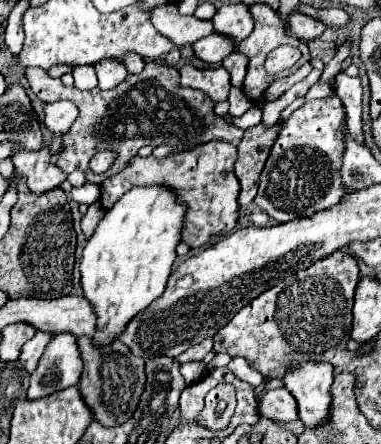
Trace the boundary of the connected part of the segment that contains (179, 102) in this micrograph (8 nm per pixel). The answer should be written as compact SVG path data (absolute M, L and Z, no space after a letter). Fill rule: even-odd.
M148 62L144 72L138 76L128 76L120 86L112 90L88 90L82 92L76 86L64 86L60 78L50 78L46 70L26 68L26 78L30 90L42 100L70 100L78 108L78 118L72 128L62 136L62 154L56 162L66 174L76 168L84 170L88 180L100 184L102 180L117 174L122 166L136 156L142 146L160 146L172 144L174 152L184 148L194 148L210 140L224 140L234 146L240 144L244 130L234 128L224 118L214 114L214 104L204 96L204 92L196 92L192 88L182 88L178 82L178 70L174 66L164 66L160 62ZM114 150L118 154L112 168L103 174L88 172L88 162L96 152Z

